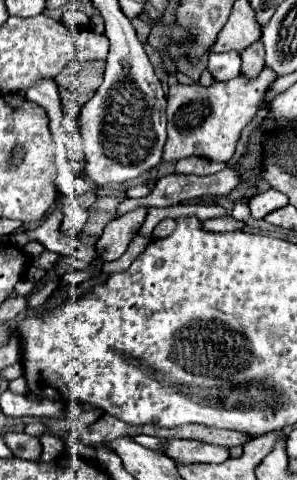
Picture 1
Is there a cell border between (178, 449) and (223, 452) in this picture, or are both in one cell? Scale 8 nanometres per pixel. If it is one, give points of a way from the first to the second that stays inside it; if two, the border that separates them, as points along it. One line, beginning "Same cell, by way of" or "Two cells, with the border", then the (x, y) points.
Same cell, by way of (197, 455)

